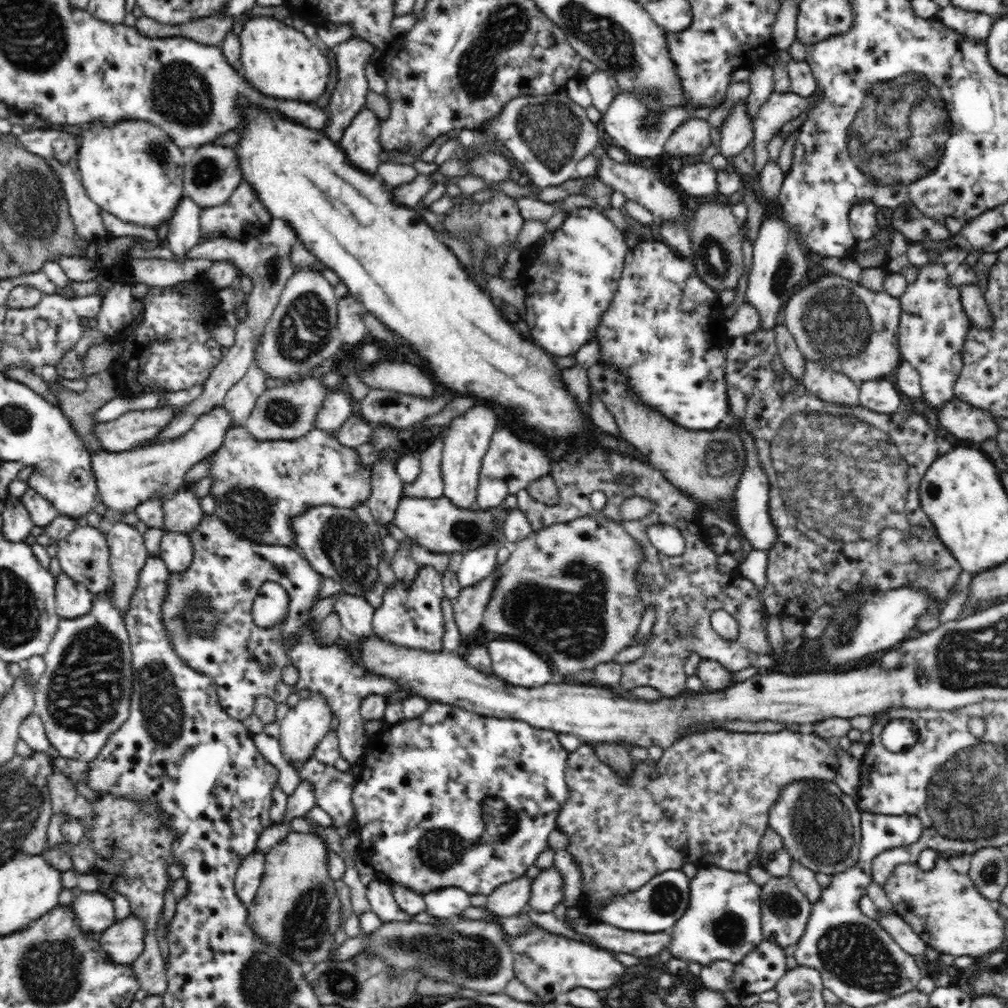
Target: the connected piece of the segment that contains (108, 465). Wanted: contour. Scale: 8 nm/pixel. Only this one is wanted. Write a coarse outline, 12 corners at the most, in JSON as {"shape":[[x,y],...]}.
{"shape":[[216,407],[183,438],[90,453],[98,498],[116,515],[167,499],[221,448]]}

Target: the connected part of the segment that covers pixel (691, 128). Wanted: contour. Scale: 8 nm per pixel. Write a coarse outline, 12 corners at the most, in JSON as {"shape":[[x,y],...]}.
{"shape":[[690,118],[670,135],[664,153],[702,154],[711,143],[707,120]]}

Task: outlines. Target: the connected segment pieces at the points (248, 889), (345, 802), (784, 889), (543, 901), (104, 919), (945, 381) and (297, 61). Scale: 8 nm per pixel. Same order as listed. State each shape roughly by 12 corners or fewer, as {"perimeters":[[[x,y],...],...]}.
{"perimeters":[[[265,854],[242,859],[235,878],[237,895],[249,906],[260,889]],[[313,756],[296,767],[331,826],[352,831],[357,779]],[[790,876],[762,888],[763,939],[802,938],[812,903]],[[552,865],[532,881],[530,909],[551,913],[564,878]],[[78,892],[78,924],[100,933],[117,923],[114,902]],[[909,265],[899,351],[924,400],[955,398],[970,319],[951,266]],[[250,17],[242,71],[282,100],[315,103],[330,76],[322,48],[292,24]]]}

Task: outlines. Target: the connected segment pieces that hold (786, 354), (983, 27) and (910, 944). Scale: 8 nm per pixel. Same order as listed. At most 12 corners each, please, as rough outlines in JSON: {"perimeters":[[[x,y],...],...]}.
{"perimeters":[[[787,326],[774,327],[784,367],[802,381],[804,356]],[[952,3],[936,16],[970,40],[986,40],[995,21],[988,13]],[[898,915],[875,920],[908,955],[925,955],[925,941]]]}

